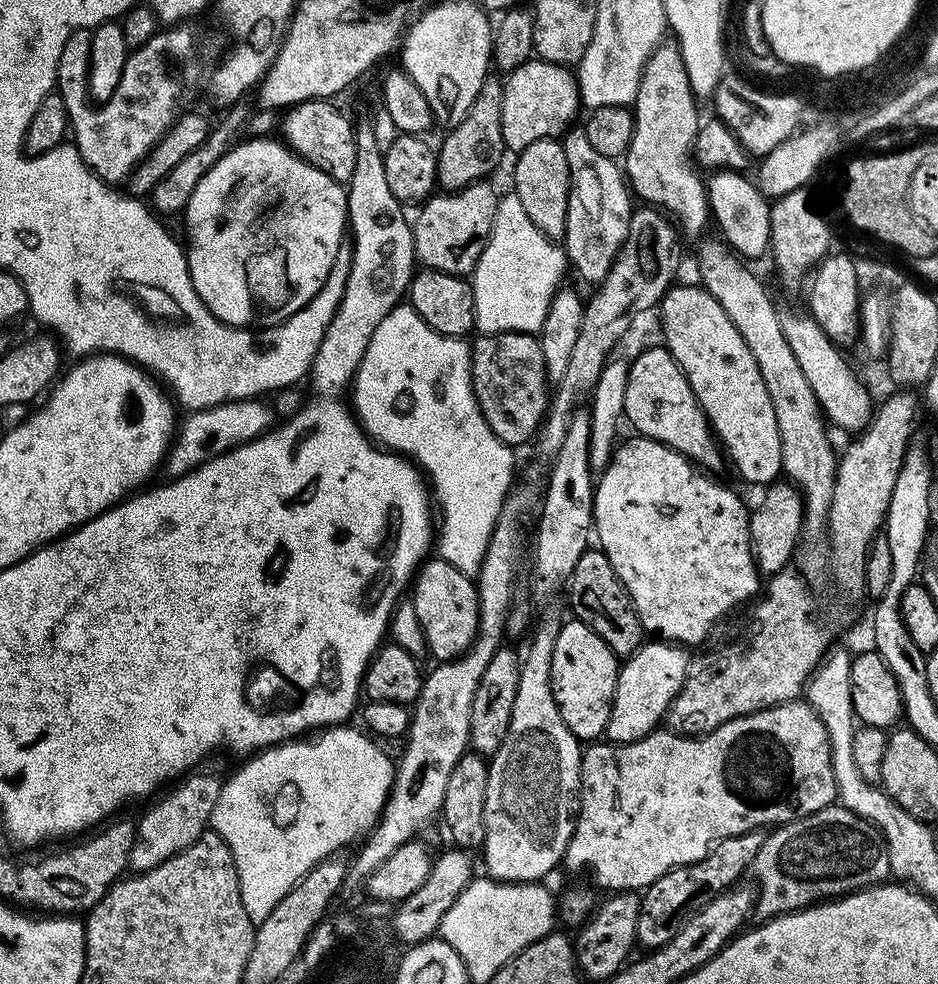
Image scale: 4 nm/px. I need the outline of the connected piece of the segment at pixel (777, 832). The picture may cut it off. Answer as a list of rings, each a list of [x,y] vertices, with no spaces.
[[[836,802],[812,816],[802,816],[769,831],[762,842],[762,850],[758,850],[758,858],[754,858],[750,872],[756,875],[754,884],[758,889],[755,915],[761,916],[759,919],[764,922],[775,920],[777,916],[784,916],[788,912],[811,908],[817,902],[849,896],[852,892],[885,883],[890,876],[888,852],[884,849],[882,834],[869,820],[858,818],[858,814],[841,808]]]

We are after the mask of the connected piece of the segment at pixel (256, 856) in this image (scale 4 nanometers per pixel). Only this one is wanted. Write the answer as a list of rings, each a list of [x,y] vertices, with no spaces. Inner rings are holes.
[[[332,726],[311,738],[297,738],[291,742],[278,744],[275,748],[265,748],[251,758],[245,759],[241,763],[245,764],[229,780],[225,779],[220,785],[218,802],[214,802],[214,814],[210,828],[224,839],[226,846],[230,846],[230,854],[234,858],[234,866],[238,870],[238,882],[242,890],[242,906],[246,906],[246,914],[250,914],[252,923],[257,926],[266,918],[270,918],[274,906],[278,906],[278,902],[282,902],[282,898],[286,898],[286,894],[290,894],[292,887],[312,867],[319,864],[321,860],[329,859],[333,854],[339,853],[336,851],[346,847],[351,840],[359,841],[361,838],[367,837],[368,833],[376,827],[380,813],[384,811],[384,804],[388,801],[388,794],[392,790],[393,761],[388,761],[387,754],[376,745],[379,743],[375,739],[369,738],[363,731],[355,732],[354,729],[348,727],[352,726]]]

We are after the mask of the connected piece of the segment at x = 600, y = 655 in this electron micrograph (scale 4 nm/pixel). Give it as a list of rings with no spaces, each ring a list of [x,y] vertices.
[[[575,618],[569,621],[569,624],[568,621],[561,623],[560,633],[554,642],[552,693],[558,710],[562,714],[562,722],[566,722],[566,726],[575,734],[576,739],[581,742],[596,742],[604,736],[606,726],[610,722],[612,699],[616,693],[618,658],[610,650],[610,646],[606,646],[606,642],[602,642],[602,638],[598,638],[598,634],[590,630],[590,626],[586,626],[581,620]]]

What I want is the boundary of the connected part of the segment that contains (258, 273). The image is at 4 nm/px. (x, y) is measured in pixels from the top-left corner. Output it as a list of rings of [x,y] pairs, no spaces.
[[[248,138],[244,144],[244,148],[233,147],[229,151],[228,155],[221,158],[215,166],[209,170],[209,172],[202,177],[198,182],[198,186],[194,190],[194,194],[190,194],[190,202],[186,209],[186,217],[188,216],[188,240],[186,239],[186,255],[188,257],[188,273],[192,279],[192,285],[194,290],[198,294],[198,298],[204,300],[204,304],[213,310],[221,310],[220,308],[288,308],[284,310],[295,310],[306,306],[306,302],[310,298],[314,298],[316,291],[322,286],[324,277],[330,274],[330,266],[332,265],[332,260],[338,254],[338,250],[342,246],[342,240],[340,240],[340,220],[342,221],[348,215],[347,203],[342,202],[342,188],[341,185],[337,184],[335,180],[331,180],[325,172],[317,172],[316,168],[312,164],[303,163],[299,156],[295,155],[291,148],[285,146],[279,139],[272,140],[274,138]]]

